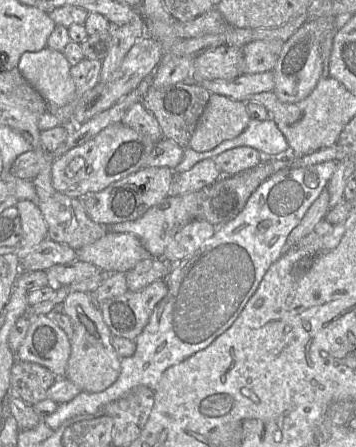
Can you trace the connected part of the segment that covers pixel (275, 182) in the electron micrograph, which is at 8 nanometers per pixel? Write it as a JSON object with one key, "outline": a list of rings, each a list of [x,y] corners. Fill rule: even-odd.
{"outline":[[[325,161],[302,168],[282,169],[263,181],[234,219],[217,226],[209,240],[171,269],[165,278],[168,293],[156,305],[148,324],[134,340],[135,353],[121,358],[117,380],[104,391],[81,391],[72,400],[60,403],[56,411],[45,417],[45,423],[55,431],[67,419],[94,414],[137,386],[156,390],[167,368],[208,347],[231,327],[268,269],[286,251],[289,234],[327,187],[336,168],[337,162]]]}

